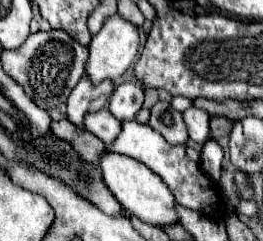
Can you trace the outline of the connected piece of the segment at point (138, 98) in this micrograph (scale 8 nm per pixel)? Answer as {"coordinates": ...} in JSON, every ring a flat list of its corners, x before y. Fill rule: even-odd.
{"coordinates":[[122,83,112,93,108,109,116,119,124,121,134,119,136,113,142,109,142,103,144,103,144,87,138,87,138,83]]}

